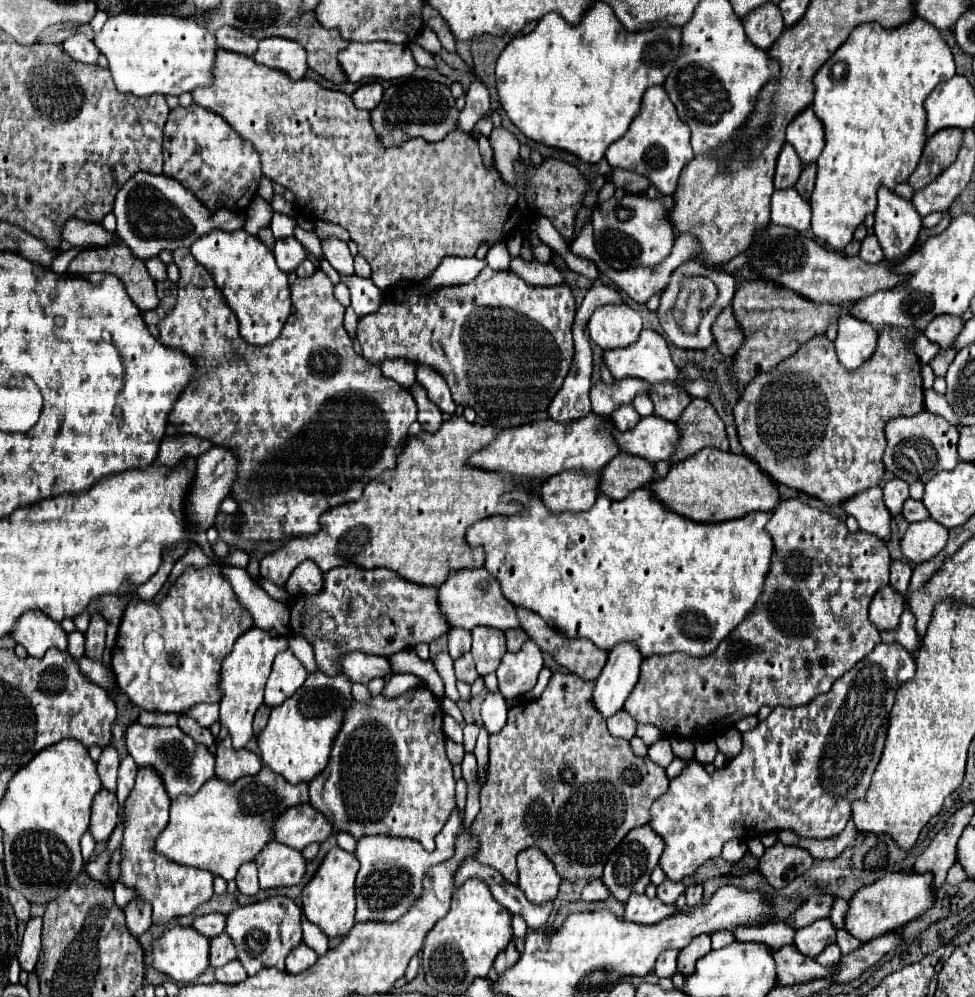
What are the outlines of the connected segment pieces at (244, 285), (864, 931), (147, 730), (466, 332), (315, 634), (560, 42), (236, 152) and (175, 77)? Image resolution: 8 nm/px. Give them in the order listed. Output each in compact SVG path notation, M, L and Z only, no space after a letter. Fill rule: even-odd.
M214 229L210 233L204 233L192 243L190 251L194 259L212 273L216 287L222 291L230 309L240 321L242 337L252 345L272 343L280 335L292 311L288 277L282 269L278 269L272 251L258 237L246 233L244 229Z
M886 873L872 885L860 887L848 901L848 911L844 915L844 929L858 941L866 943L878 935L900 929L918 915L926 913L934 903L930 873Z
M132 723L126 731L126 747L140 767L154 767L158 771L170 799L176 799L182 793L194 795L208 779L214 777L214 755L178 727L144 727L140 723Z
M486 267L466 285L440 287L424 293L416 287L412 287L412 291L402 287L388 289L384 303L374 313L360 317L358 341L370 363L380 363L382 359L408 359L412 363L430 365L448 381L456 405L466 403L482 421L494 421L502 415L528 415L548 409L572 367L574 315L576 303L566 283L534 287L510 269L494 271Z
M356 565L336 567L324 573L324 589L316 595L294 597L290 601L290 613L292 613L290 619L292 631L304 635L312 643L318 667L326 675L338 675L340 659L350 651L362 651L370 655L392 655L406 647L414 647L416 643L430 643L440 635L448 633L450 629L446 617L438 607L438 587L410 583L390 569L360 569ZM344 593L350 593L350 605L352 605L350 615L344 615L340 609Z
M594 3L580 25L576 27L570 27L558 13L548 13L546 17L542 17L536 25L536 29L530 33L530 35L522 35L522 37L514 37L508 47L502 51L502 55L498 57L498 63L496 63L496 89L498 89L498 101L504 109L504 113L508 115L508 119L534 143L544 143L548 147L556 147L556 149L562 149L562 151L568 151L572 155L576 155L578 159L582 159L584 163L598 163L602 157L604 157L604 151L610 143L618 141L630 127L630 123L634 121L634 117L638 115L640 111L640 103L642 103L642 95L648 87L656 85L656 83L664 83L670 69L672 69L672 63L676 59L680 51L680 27L656 27L652 31L638 31L638 33L630 33L626 31L620 21L616 19L614 11L610 9L610 5L606 3Z
M192 103L186 109L172 109L164 125L164 175L180 181L210 213L218 209L242 213L256 197L262 169L258 153L246 139L220 115Z
M120 13L108 17L102 31L94 35L94 45L108 59L114 83L122 93L132 93L138 97L152 93L182 95L212 81L216 39L194 19Z

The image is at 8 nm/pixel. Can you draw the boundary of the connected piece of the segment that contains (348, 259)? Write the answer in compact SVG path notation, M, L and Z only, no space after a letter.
M336 237L320 239L322 243L322 255L324 259L340 273L340 275L352 275L354 273L354 259L348 251L348 245Z

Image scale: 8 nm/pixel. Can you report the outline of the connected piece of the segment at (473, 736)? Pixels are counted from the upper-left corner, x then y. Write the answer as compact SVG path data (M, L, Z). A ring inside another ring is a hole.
M464 725L464 749L466 751L474 751L474 745L476 745L476 739L478 739L478 725Z

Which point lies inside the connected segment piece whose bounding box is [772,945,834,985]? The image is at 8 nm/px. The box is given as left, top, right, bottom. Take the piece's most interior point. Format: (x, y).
(792, 967)

